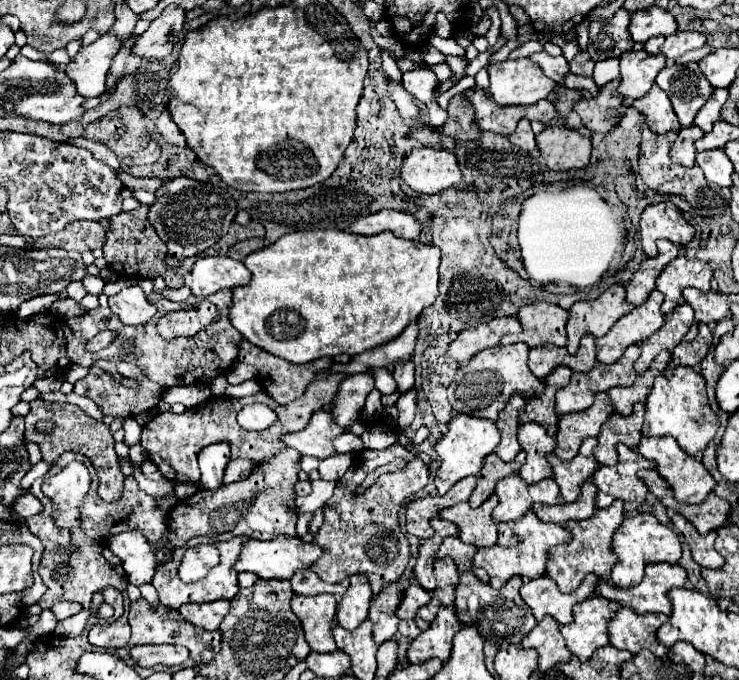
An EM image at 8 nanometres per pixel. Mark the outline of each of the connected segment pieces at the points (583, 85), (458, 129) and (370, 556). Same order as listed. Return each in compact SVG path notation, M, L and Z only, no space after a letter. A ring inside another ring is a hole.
M566 74L564 76L564 86L574 88L574 90L592 90L592 94L598 92L592 78L584 78L584 76L576 76L576 74Z
M464 94L452 96L446 112L448 112L448 118L440 128L434 128L428 122L424 122L422 114L416 116L416 122L420 126L432 128L438 134L444 134L444 136L450 136L450 138L456 138L462 142L468 142L472 138L480 138L482 130L476 126L476 114L472 112L472 104L468 102L468 98L464 98Z
M400 444L390 446L388 450L364 450L368 454L356 456L354 464L348 468L342 480L338 480L334 488L334 496L324 506L324 524L314 536L312 542L318 546L324 546L324 554L312 562L312 570L330 584L342 582L344 578L352 574L366 574L366 578L372 584L372 598L380 594L380 590L386 584L398 582L404 574L404 568L410 560L410 544L400 530L398 524L398 510L406 498L410 498L414 492L426 486L428 482L428 466L420 460L416 450L404 448ZM394 458L404 458L408 464L402 470L382 474L362 496L354 498L354 490L360 486L360 482L366 478L368 472L372 472L372 466L382 466L386 462L392 462Z

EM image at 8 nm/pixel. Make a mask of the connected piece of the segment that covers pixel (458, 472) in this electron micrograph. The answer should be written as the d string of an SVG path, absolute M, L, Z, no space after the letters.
M456 414L448 424L448 432L434 446L434 450L438 452L438 456L442 460L442 464L436 472L438 494L444 496L450 490L450 486L454 486L458 480L462 480L466 476L476 476L482 468L484 458L490 452L494 452L498 442L500 442L500 432L492 420L472 418L468 414Z

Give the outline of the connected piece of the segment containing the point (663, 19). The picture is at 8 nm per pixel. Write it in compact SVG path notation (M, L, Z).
M652 6L630 14L628 32L634 42L648 42L652 36L666 36L676 30L676 20L668 10Z

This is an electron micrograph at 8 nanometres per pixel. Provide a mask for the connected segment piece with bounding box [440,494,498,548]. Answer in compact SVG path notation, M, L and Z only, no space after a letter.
M492 494L480 508L472 510L468 502L440 510L440 518L446 518L458 526L458 538L464 544L494 546L496 544L496 522L492 520L492 510L496 508L498 498Z

